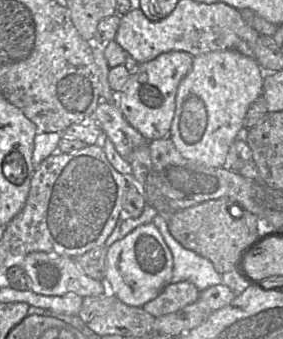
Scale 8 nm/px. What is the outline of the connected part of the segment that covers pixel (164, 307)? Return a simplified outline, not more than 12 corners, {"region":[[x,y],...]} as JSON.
{"region":[[170,283],[142,308],[160,317],[197,302],[197,287]]}

